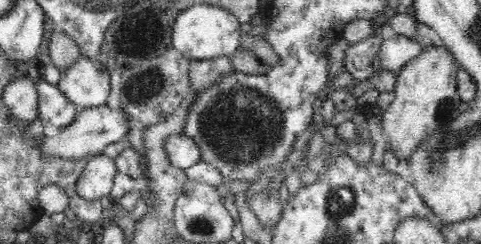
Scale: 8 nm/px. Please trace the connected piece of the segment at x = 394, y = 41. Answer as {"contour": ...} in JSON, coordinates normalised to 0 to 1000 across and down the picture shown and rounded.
{"contour":[[[827,139],[802,164],[790,197],[790,262],[811,295],[827,295],[846,254],[873,230],[879,189]]]}

